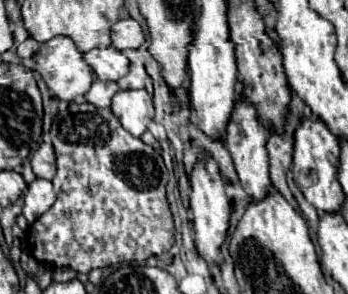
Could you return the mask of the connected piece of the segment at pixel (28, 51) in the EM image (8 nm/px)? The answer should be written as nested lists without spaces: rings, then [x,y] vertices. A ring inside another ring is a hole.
[[[29,37],[21,45],[17,45],[17,55],[23,57],[23,59],[29,59],[29,57],[33,57],[37,53],[37,49],[39,49],[39,43],[33,37]]]

